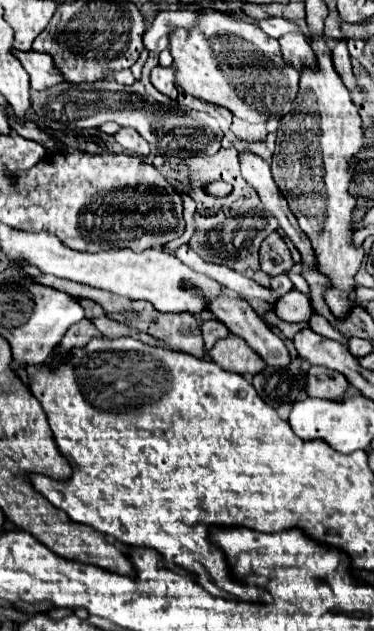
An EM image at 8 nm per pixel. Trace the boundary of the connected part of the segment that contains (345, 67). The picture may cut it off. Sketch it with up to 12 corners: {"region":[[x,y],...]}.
{"region":[[345,41],[333,49],[333,65],[349,91],[355,89]]}

